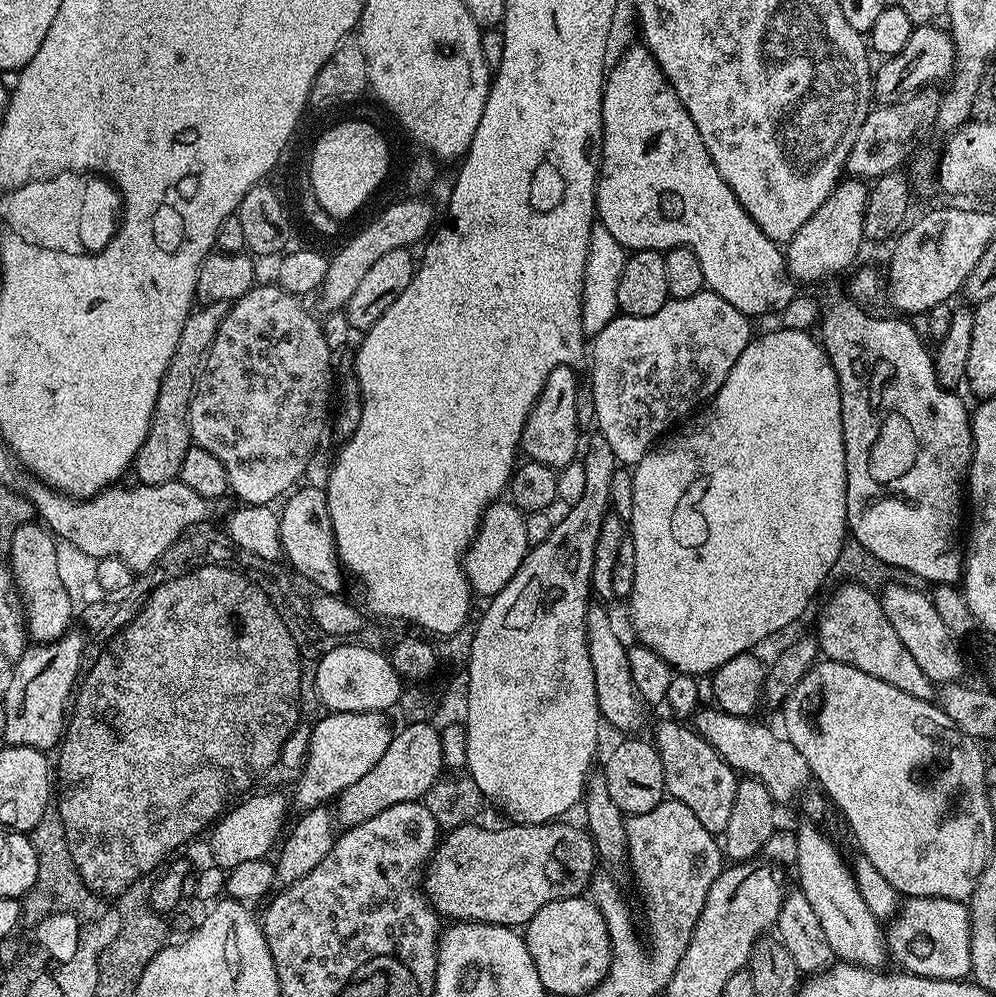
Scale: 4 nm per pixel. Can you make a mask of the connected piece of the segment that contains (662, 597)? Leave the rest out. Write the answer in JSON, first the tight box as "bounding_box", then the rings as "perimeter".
{"bounding_box":[627,326,849,678],"perimeter":[[[783,326],[777,327],[777,329],[777,332],[768,332],[765,336],[757,335],[748,343],[746,350],[742,350],[742,358],[738,358],[738,362],[734,362],[734,370],[730,370],[726,382],[722,382],[722,386],[716,391],[716,395],[712,397],[710,403],[703,409],[703,412],[705,411],[704,416],[697,415],[695,417],[695,420],[697,419],[696,424],[682,429],[681,432],[673,431],[667,438],[661,439],[655,447],[644,455],[642,462],[638,462],[631,469],[632,489],[634,490],[634,514],[630,521],[630,539],[634,542],[634,586],[632,587],[632,595],[627,604],[629,603],[628,608],[632,611],[632,628],[636,631],[637,638],[640,639],[637,641],[643,647],[654,650],[654,654],[662,657],[677,673],[688,673],[695,678],[702,677],[703,672],[705,674],[715,672],[716,669],[726,662],[730,662],[730,658],[734,658],[743,652],[752,652],[755,649],[755,644],[762,643],[767,636],[772,636],[775,632],[780,632],[783,628],[790,627],[807,610],[808,603],[819,594],[820,587],[828,580],[828,575],[833,575],[833,568],[835,563],[838,562],[839,552],[843,550],[846,537],[849,535],[848,515],[846,514],[846,446],[844,445],[844,435],[842,434],[844,398],[840,394],[838,378],[834,374],[834,364],[830,362],[824,345],[820,343],[819,339],[811,331],[799,332],[798,330],[790,330]]]}

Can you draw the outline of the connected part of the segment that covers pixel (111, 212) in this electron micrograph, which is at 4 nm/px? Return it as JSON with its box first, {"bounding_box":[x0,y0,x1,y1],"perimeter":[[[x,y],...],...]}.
{"bounding_box":[4,170,122,254],"perimeter":[[[76,170],[58,172],[46,180],[30,180],[22,188],[11,193],[8,205],[4,208],[4,216],[15,235],[21,236],[29,244],[37,244],[43,248],[51,248],[53,252],[83,252],[91,254],[102,251],[116,237],[116,229],[120,227],[122,201],[120,192],[113,181],[95,174],[90,174],[90,182],[86,175]]]}

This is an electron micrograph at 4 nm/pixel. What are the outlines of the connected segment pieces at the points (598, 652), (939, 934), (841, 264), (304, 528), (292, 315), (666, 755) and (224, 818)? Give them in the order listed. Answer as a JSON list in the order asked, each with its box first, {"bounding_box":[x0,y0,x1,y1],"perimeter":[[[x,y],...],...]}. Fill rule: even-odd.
[{"bounding_box":[586,603,649,734],"perimeter":[[[593,603],[586,614],[586,638],[590,650],[590,666],[594,666],[594,690],[598,694],[598,710],[607,727],[609,724],[610,727],[624,732],[620,734],[640,734],[648,720],[649,709],[640,696],[640,690],[634,686],[628,648],[620,641],[620,636],[603,607],[607,608],[603,603]]]},{"bounding_box":[886,896,972,980],"perimeter":[[[910,896],[897,907],[896,915],[886,924],[886,952],[897,960],[899,967],[912,976],[925,976],[931,980],[962,980],[971,977],[972,920],[968,917],[965,901],[933,896]]]},{"bounding_box":[786,178,869,285],"perimeter":[[[855,178],[841,179],[836,189],[818,206],[818,210],[803,224],[786,244],[788,273],[801,285],[824,280],[844,272],[856,260],[860,247],[866,244],[864,215],[868,205],[869,185]]]},{"bounding_box":[279,487,346,594],"perimeter":[[[323,487],[295,489],[279,509],[281,550],[283,559],[304,580],[309,580],[321,593],[340,594],[344,591],[346,573],[336,554],[336,539],[328,509],[328,494]],[[289,499],[289,500],[288,500]],[[288,500],[288,501],[287,501]]]},{"bounding_box":[188,282,334,505],"perimeter":[[[276,282],[253,286],[245,296],[235,301],[229,307],[222,326],[218,326],[218,334],[214,334],[214,346],[210,346],[210,354],[197,379],[196,393],[190,402],[188,421],[192,431],[192,443],[202,450],[210,450],[210,454],[214,454],[214,458],[218,458],[218,462],[226,466],[226,478],[231,495],[233,497],[236,495],[241,505],[271,505],[274,500],[279,501],[285,494],[291,493],[303,481],[300,479],[303,478],[304,471],[311,466],[312,455],[319,450],[324,431],[327,428],[329,431],[330,428],[330,413],[334,408],[334,380],[332,384],[334,349],[326,342],[321,321],[315,320],[300,304],[303,304],[301,297],[292,295]]]},{"bounding_box":[654,718,740,834],"perimeter":[[[676,718],[669,719],[657,722],[654,737],[656,749],[662,758],[665,793],[671,799],[682,802],[682,806],[690,806],[706,830],[722,834],[730,822],[730,810],[734,810],[740,785],[738,773],[696,733],[695,727]]]},{"bounding_box":[210,792,289,870],"perimeter":[[[264,792],[261,796],[251,796],[241,799],[235,806],[229,807],[210,829],[215,835],[213,865],[217,868],[231,870],[242,862],[265,859],[269,855],[268,851],[272,847],[273,849],[277,847],[278,841],[285,831],[284,819],[288,816],[289,797],[284,797],[280,792]]]}]

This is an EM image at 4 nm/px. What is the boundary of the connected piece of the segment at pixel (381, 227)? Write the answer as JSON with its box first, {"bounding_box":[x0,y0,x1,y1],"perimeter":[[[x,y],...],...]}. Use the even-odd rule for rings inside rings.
{"bounding_box":[318,198,433,313],"perimeter":[[[424,198],[408,199],[412,200],[397,199],[384,211],[377,211],[373,220],[336,257],[333,255],[329,259],[324,284],[318,290],[320,304],[325,313],[341,311],[347,305],[350,294],[354,294],[355,288],[370,271],[370,266],[374,266],[374,262],[378,262],[382,254],[390,254],[390,250],[399,248],[411,249],[412,244],[419,245],[433,231],[431,206]]]}

